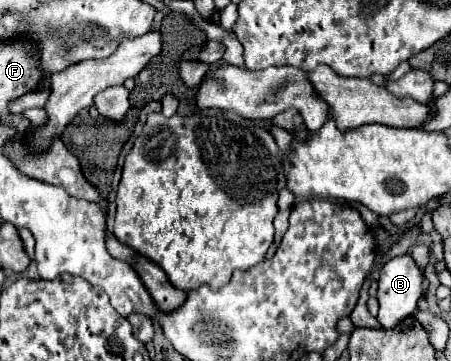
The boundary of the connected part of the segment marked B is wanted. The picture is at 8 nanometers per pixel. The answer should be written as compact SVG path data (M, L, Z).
M411 254L391 258L379 274L379 314L381 328L397 326L405 316L417 308L421 296L421 268L415 264Z

